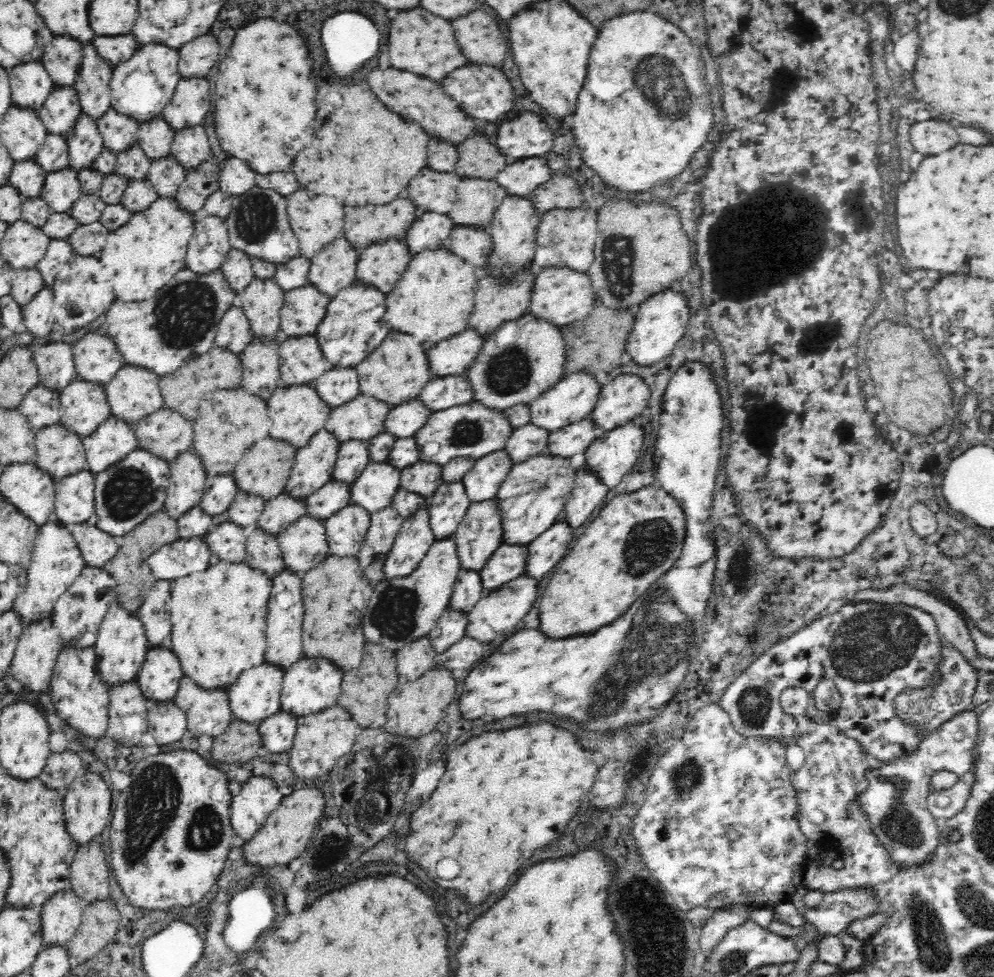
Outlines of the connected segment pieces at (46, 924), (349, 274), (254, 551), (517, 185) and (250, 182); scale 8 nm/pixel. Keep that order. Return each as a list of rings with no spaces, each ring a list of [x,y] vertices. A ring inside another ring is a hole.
[[[71,890],[52,895],[38,910],[41,950],[66,947],[80,926],[84,907]]]
[[[336,238],[332,246],[325,246],[324,250],[310,259],[309,284],[322,294],[334,298],[340,290],[356,282],[359,253],[344,238]]]
[[[254,527],[248,530],[247,537],[246,565],[249,568],[260,570],[271,581],[282,570],[286,570],[278,548],[278,541],[276,541],[275,537]]]
[[[542,157],[527,158],[523,161],[509,161],[504,170],[496,175],[495,181],[510,196],[528,197],[538,185],[546,182],[552,171]]]
[[[229,157],[220,168],[219,190],[231,197],[257,186],[257,174],[242,160]]]

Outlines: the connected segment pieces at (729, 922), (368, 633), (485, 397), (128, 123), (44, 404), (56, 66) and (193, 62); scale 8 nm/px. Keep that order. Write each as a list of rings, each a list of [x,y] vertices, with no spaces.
[[[730,905],[718,909],[699,931],[700,952],[709,957],[727,932],[749,920],[749,913],[750,909],[740,905]]]
[[[452,538],[434,541],[427,553],[412,573],[386,578],[374,583],[368,603],[368,612],[364,614],[364,618],[361,620],[366,642],[382,645],[386,650],[395,654],[408,643],[428,637],[436,626],[442,613],[449,607],[453,586],[456,584],[461,569]]]
[[[527,313],[522,318],[504,323],[495,333],[484,338],[466,379],[474,401],[502,413],[516,405],[526,405],[547,393],[564,377],[565,344],[561,330]]]
[[[110,109],[97,122],[97,129],[108,151],[120,154],[130,150],[139,141],[139,123],[129,116]]]
[[[40,384],[28,392],[16,409],[36,430],[61,422],[59,393]]]
[[[54,37],[41,60],[57,88],[72,88],[83,65],[83,46],[72,38]]]
[[[210,35],[195,38],[177,52],[178,74],[184,80],[206,78],[218,62],[218,42]]]

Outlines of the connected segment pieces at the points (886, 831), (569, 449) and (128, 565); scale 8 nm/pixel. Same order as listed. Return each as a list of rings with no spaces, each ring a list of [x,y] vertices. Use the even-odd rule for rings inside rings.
[[[969,707],[967,710],[968,712],[960,712],[952,720],[937,725],[926,736],[925,741],[911,757],[896,759],[891,763],[885,763],[881,767],[867,772],[870,787],[861,794],[860,802],[863,804],[863,809],[867,812],[869,818],[871,818],[874,832],[887,848],[888,857],[900,869],[909,871],[927,865],[927,862],[931,861],[931,856],[937,851],[938,845],[946,840],[943,835],[945,833],[943,822],[929,813],[927,798],[930,794],[932,775],[938,770],[950,770],[958,773],[961,777],[970,771],[970,764],[972,764],[972,751],[970,751],[970,748],[974,746],[974,738],[976,738],[976,730],[978,730],[976,724],[978,712],[971,710]]]
[[[584,419],[549,433],[547,454],[565,459],[585,454],[588,447],[602,436],[603,430],[591,419]]]
[[[165,510],[154,514],[143,524],[136,526],[136,529],[126,534],[126,536],[117,538],[119,552],[103,569],[116,581],[118,596],[115,598],[115,601],[120,603],[120,606],[124,607],[124,610],[127,610],[128,613],[132,615],[137,614],[137,610],[144,602],[144,597],[149,590],[152,590],[153,584],[157,581],[151,573],[147,559],[152,554],[160,552],[159,550],[162,547],[171,545],[178,539],[177,521],[171,518]]]

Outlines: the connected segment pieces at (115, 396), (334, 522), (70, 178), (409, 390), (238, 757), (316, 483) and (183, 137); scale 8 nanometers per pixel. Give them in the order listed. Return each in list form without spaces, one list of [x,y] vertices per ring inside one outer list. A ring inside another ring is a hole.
[[[125,365],[104,389],[112,416],[131,426],[162,408],[158,376],[144,368]]]
[[[352,505],[326,519],[323,524],[329,555],[355,556],[362,546],[370,520],[371,513],[368,513],[364,508]]]
[[[68,169],[47,173],[40,198],[50,205],[53,212],[68,213],[82,195],[77,173]]]
[[[390,334],[360,366],[356,366],[356,372],[360,378],[360,392],[390,406],[398,406],[406,398],[416,398],[430,380],[424,348],[408,334]]]
[[[233,720],[222,734],[213,738],[210,753],[216,762],[246,763],[258,757],[260,738],[259,725]]]
[[[326,429],[315,434],[304,450],[296,452],[296,460],[292,464],[290,480],[284,486],[284,494],[293,500],[305,502],[308,496],[314,495],[332,481],[339,445]]]
[[[203,125],[177,132],[174,135],[171,154],[187,171],[200,168],[204,162],[215,158],[210,151],[210,144]]]

